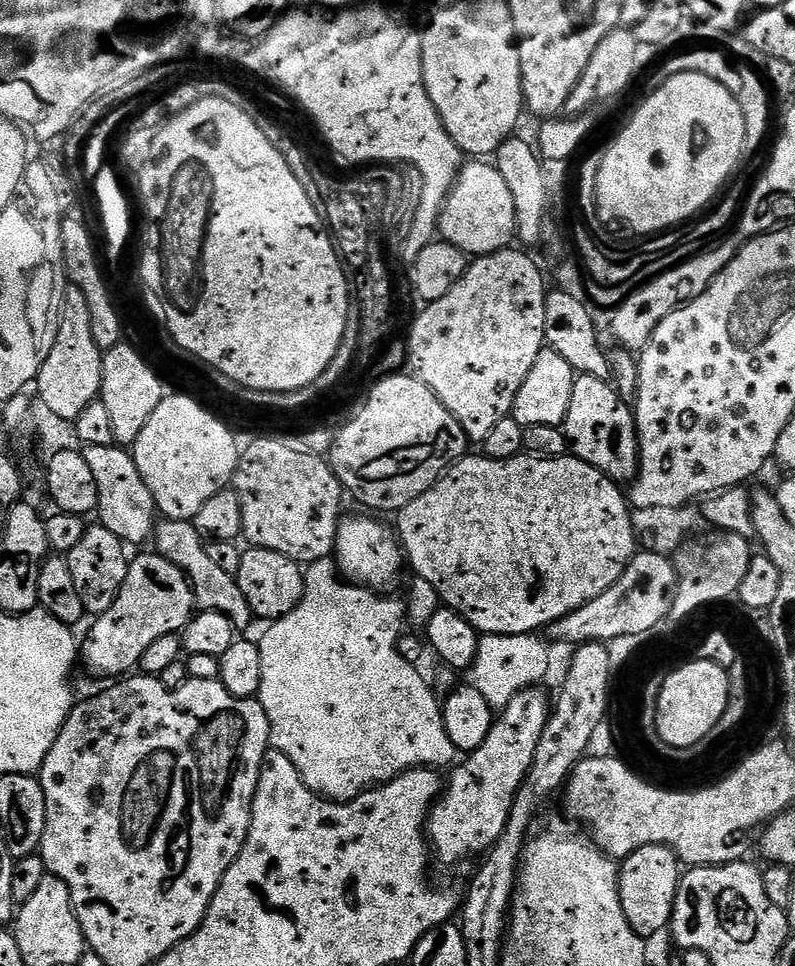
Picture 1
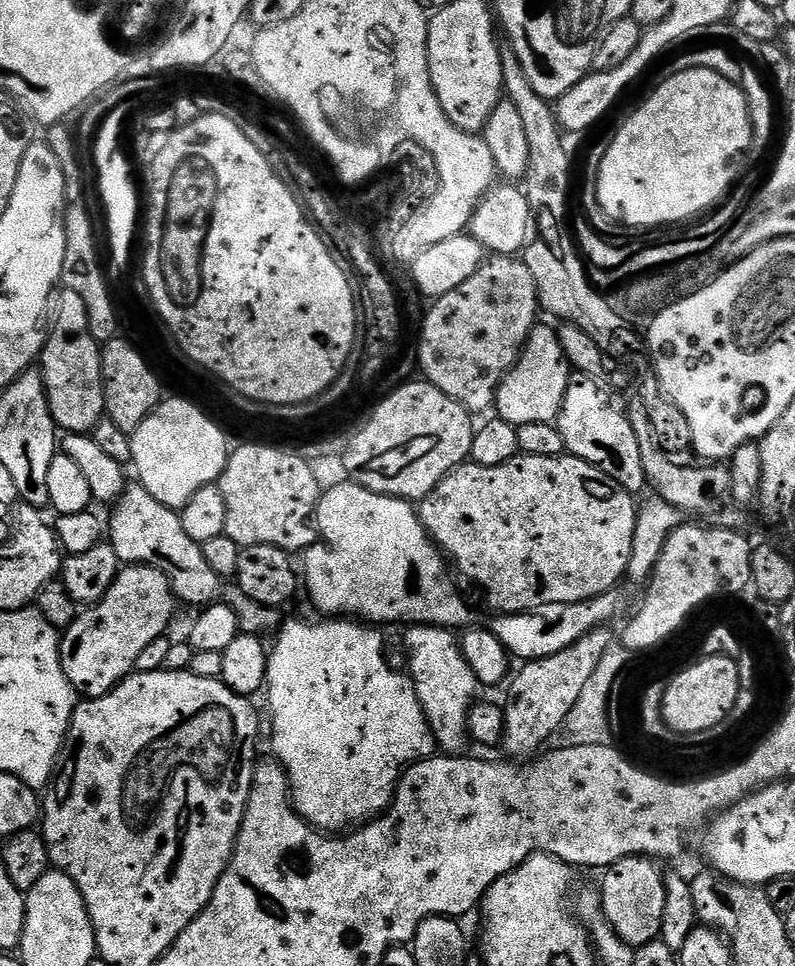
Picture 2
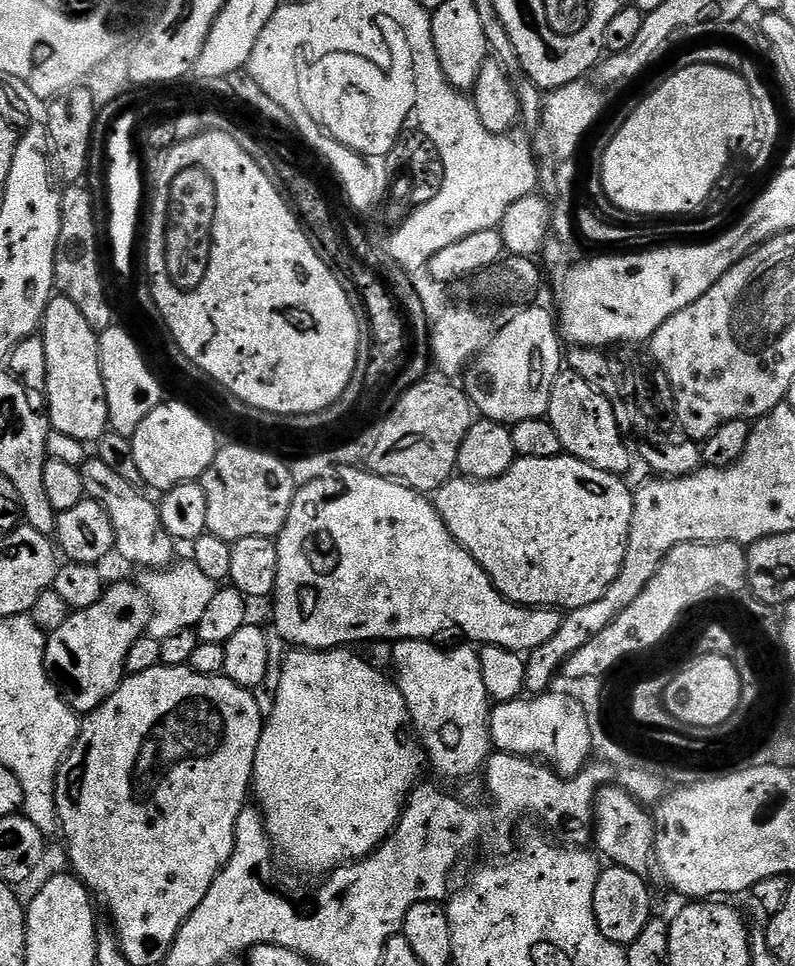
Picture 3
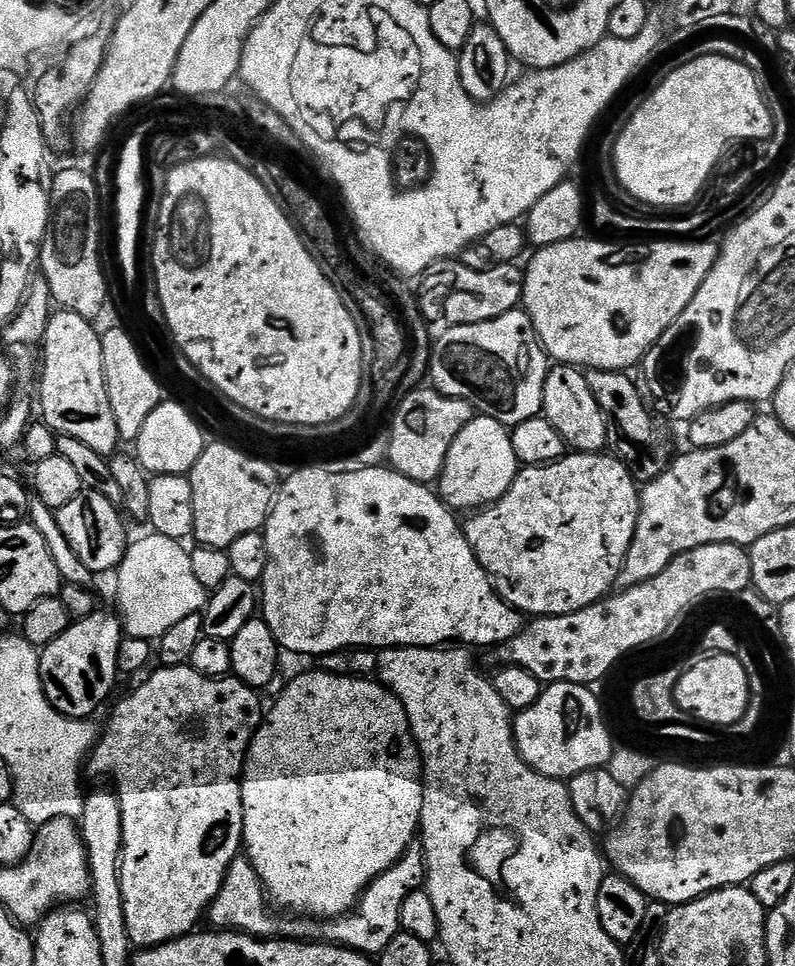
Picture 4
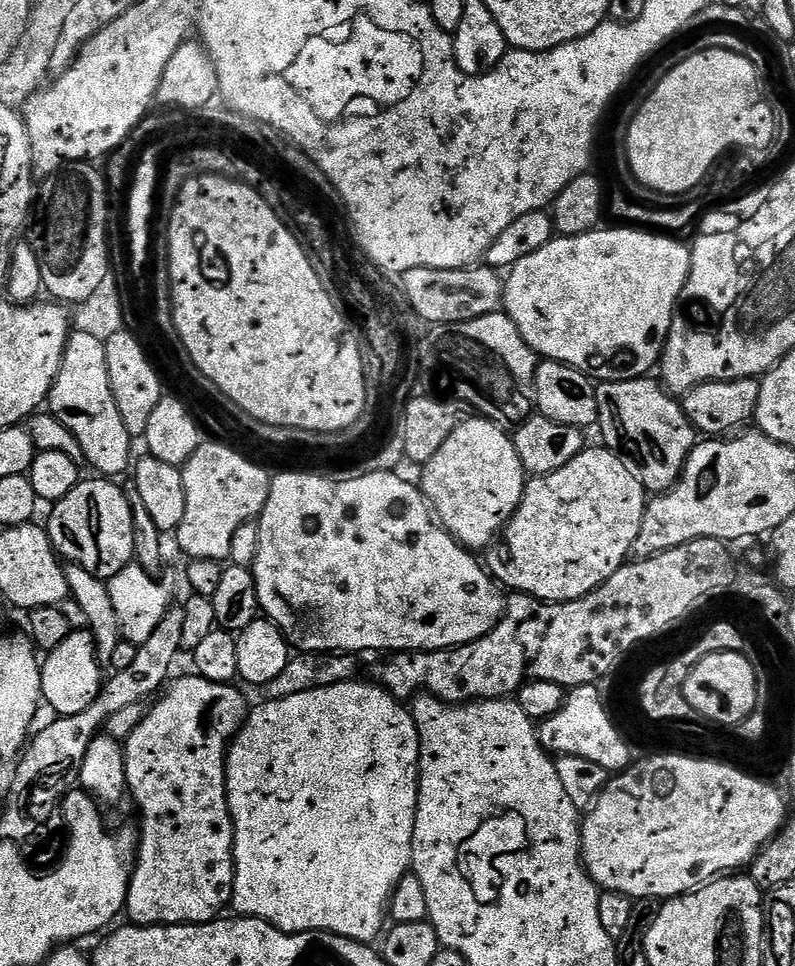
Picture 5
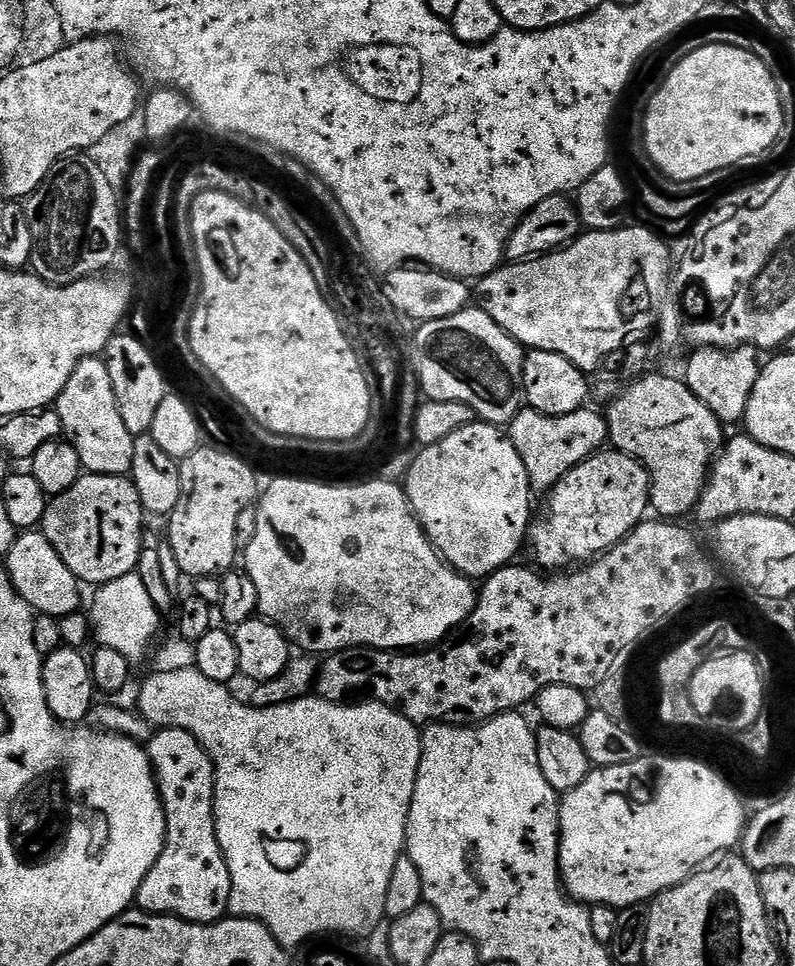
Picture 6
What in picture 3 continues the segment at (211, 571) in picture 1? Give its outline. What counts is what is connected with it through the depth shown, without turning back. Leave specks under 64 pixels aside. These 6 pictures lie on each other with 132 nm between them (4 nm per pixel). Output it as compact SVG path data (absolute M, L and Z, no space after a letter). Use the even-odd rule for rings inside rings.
M98 458L85 459L79 470L82 474L85 497L97 500L106 510L106 514L110 514L116 539L114 552L117 557L120 555L128 564L137 564L140 570L166 568L177 559L177 541L173 540L172 535L166 530L155 499L143 496L137 485L126 482L122 474L114 474L114 470L110 470L110 466L106 466L106 462Z

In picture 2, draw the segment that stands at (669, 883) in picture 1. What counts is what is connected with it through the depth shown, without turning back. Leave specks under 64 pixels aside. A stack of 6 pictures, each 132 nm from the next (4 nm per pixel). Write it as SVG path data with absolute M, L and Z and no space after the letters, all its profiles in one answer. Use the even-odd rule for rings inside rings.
M627 856L603 869L604 881L598 884L604 920L612 927L614 934L634 950L660 938L664 885L659 866L655 859L647 856Z

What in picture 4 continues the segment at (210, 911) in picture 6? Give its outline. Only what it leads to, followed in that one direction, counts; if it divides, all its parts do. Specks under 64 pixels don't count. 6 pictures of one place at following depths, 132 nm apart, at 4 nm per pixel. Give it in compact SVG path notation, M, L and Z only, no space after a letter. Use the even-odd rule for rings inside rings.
M160 666L157 669L149 680L142 681L129 696L124 696L117 702L116 709L113 710L108 725L103 725L102 735L86 764L87 771L92 771L96 776L112 775L112 780L116 783L114 795L118 797L122 806L124 851L120 853L120 881L122 902L126 910L126 930L133 945L140 950L157 948L159 944L189 935L214 902L228 868L241 855L244 843L244 807L240 782L244 774L244 759L248 757L248 747L252 744L252 735L260 729L262 719L260 700L256 697L259 696L257 689L251 688L249 684L243 684L241 680L203 676L190 666L182 668Z

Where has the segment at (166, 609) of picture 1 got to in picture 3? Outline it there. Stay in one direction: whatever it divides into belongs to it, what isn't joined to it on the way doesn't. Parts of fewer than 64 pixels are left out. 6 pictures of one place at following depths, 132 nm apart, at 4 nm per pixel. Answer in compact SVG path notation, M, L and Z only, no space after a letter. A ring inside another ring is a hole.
M139 583L112 584L104 589L102 598L94 606L81 612L73 611L54 630L44 645L44 668L48 671L48 678L56 685L59 693L66 703L77 714L87 714L95 710L106 698L110 698L112 691L119 686L126 673L126 656L138 638L142 638L148 630L148 623L152 617L152 607L148 595L141 590Z

